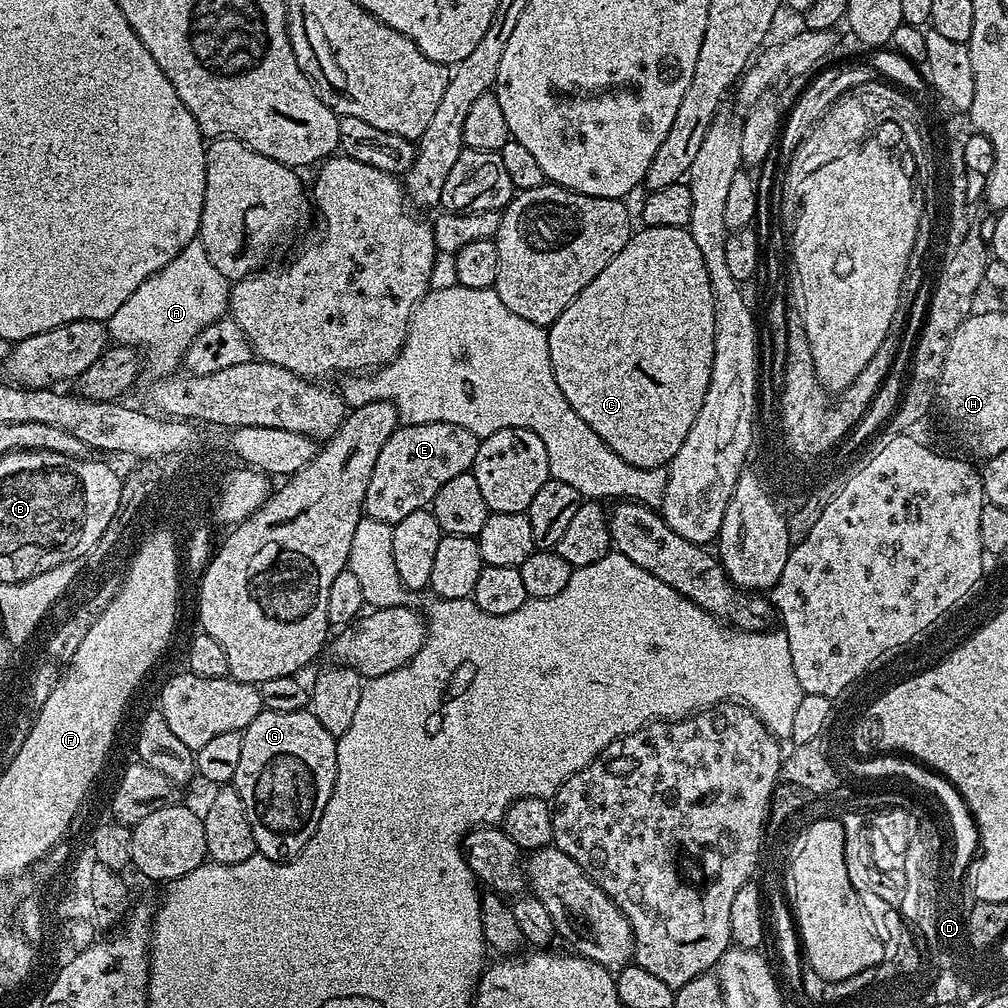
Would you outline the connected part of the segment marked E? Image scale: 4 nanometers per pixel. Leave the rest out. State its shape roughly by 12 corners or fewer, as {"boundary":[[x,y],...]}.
{"boundary":[[401,423],[366,486],[363,515],[394,525],[471,469],[481,437]]}

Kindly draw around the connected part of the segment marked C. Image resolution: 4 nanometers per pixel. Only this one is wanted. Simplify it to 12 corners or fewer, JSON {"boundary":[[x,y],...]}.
{"boundary":[[641,227],[547,329],[630,466],[682,450],[716,303],[687,227]]}

